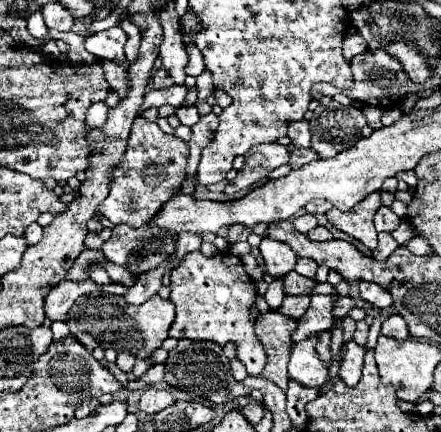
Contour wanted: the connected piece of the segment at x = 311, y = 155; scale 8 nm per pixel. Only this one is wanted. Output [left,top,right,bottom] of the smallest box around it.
[290,149,318,169]

